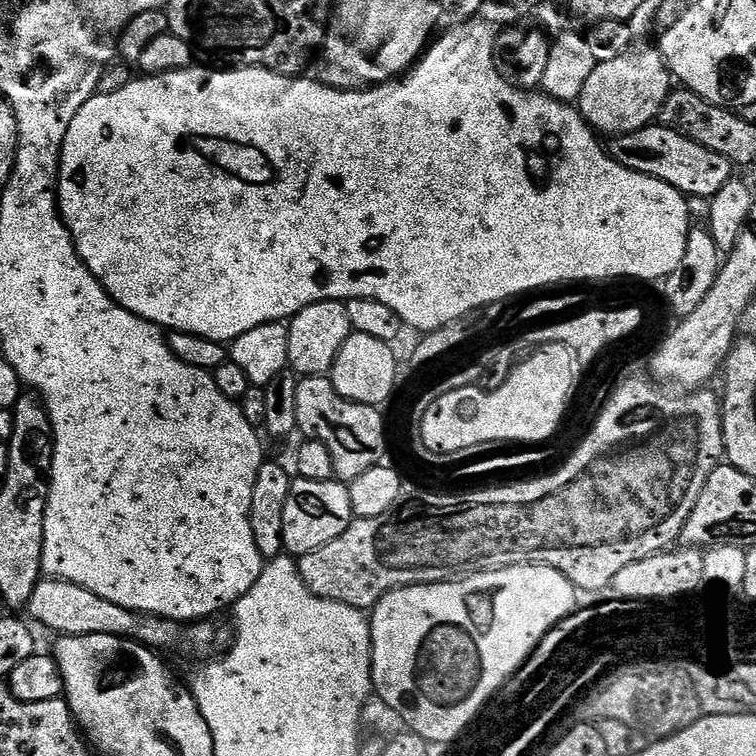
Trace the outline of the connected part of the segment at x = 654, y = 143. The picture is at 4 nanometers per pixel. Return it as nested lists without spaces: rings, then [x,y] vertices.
[[[653,122],[647,128],[639,128],[638,131],[625,136],[615,137],[611,144],[610,155],[622,166],[674,186],[685,198],[693,198],[692,196],[710,198],[718,194],[718,190],[722,190],[726,182],[734,179],[734,165],[726,158],[722,158],[722,154],[706,150],[706,146],[665,128],[659,122]]]

